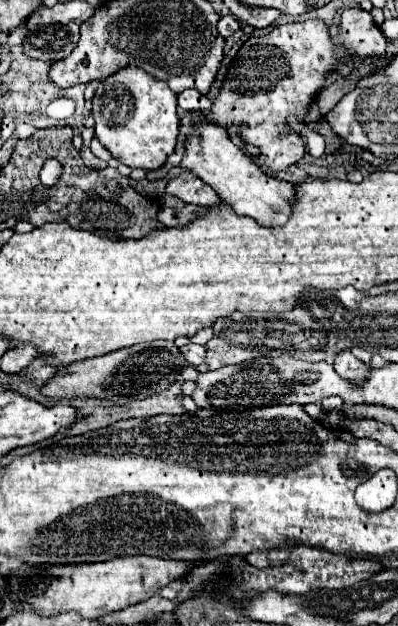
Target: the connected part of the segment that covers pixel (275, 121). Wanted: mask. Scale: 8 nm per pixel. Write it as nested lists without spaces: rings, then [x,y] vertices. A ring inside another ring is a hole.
[[[321,19],[287,23],[275,27],[269,35],[249,37],[229,67],[223,89],[213,103],[213,111],[205,111],[205,117],[229,131],[237,131],[245,143],[257,145],[261,149],[259,159],[269,169],[285,171],[305,155],[305,143],[295,131],[289,135],[279,135],[279,131],[289,129],[285,125],[289,115],[297,115],[299,119],[305,117],[331,65],[339,63],[333,51],[335,41]]]

